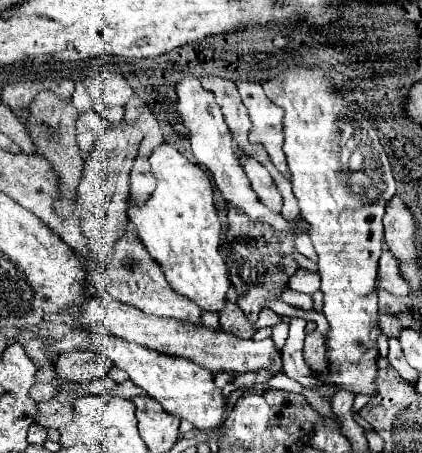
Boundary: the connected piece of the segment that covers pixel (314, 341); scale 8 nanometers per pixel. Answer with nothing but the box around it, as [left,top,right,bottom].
[305,331,327,373]

